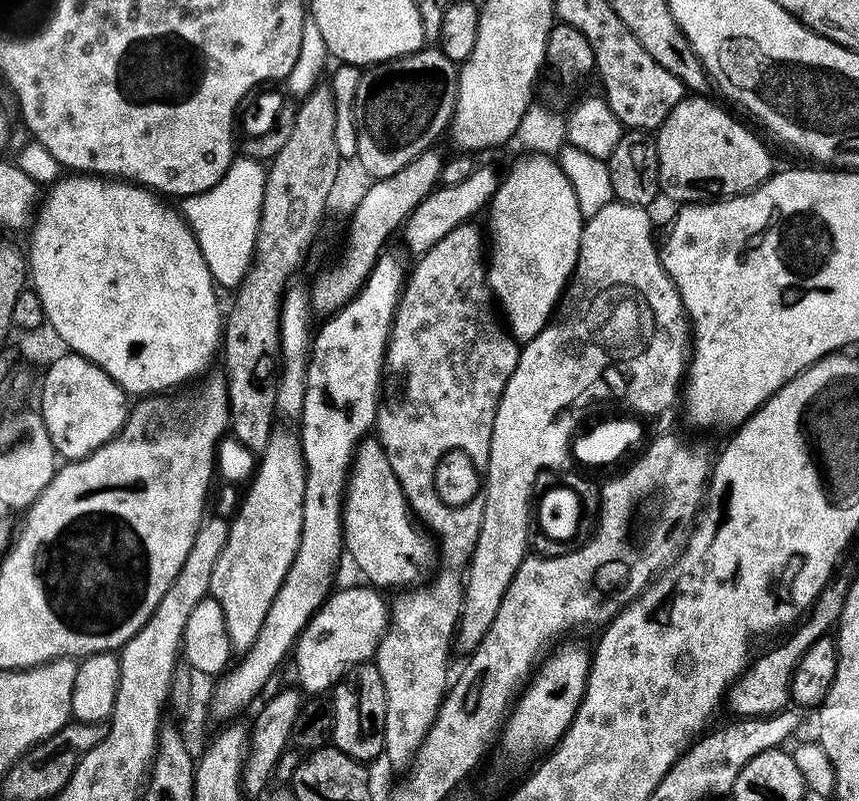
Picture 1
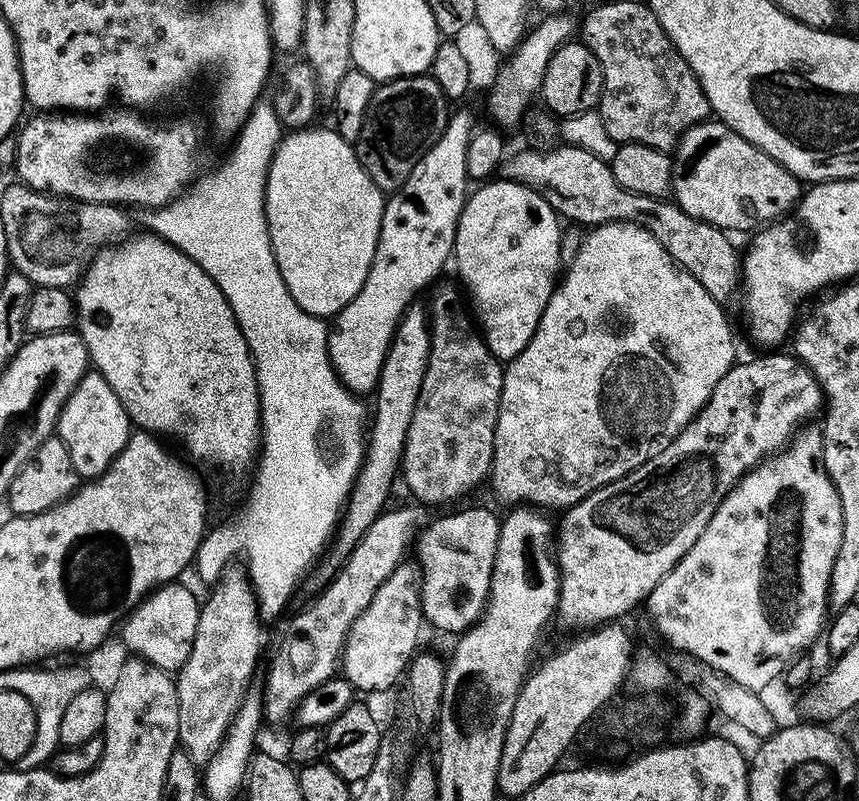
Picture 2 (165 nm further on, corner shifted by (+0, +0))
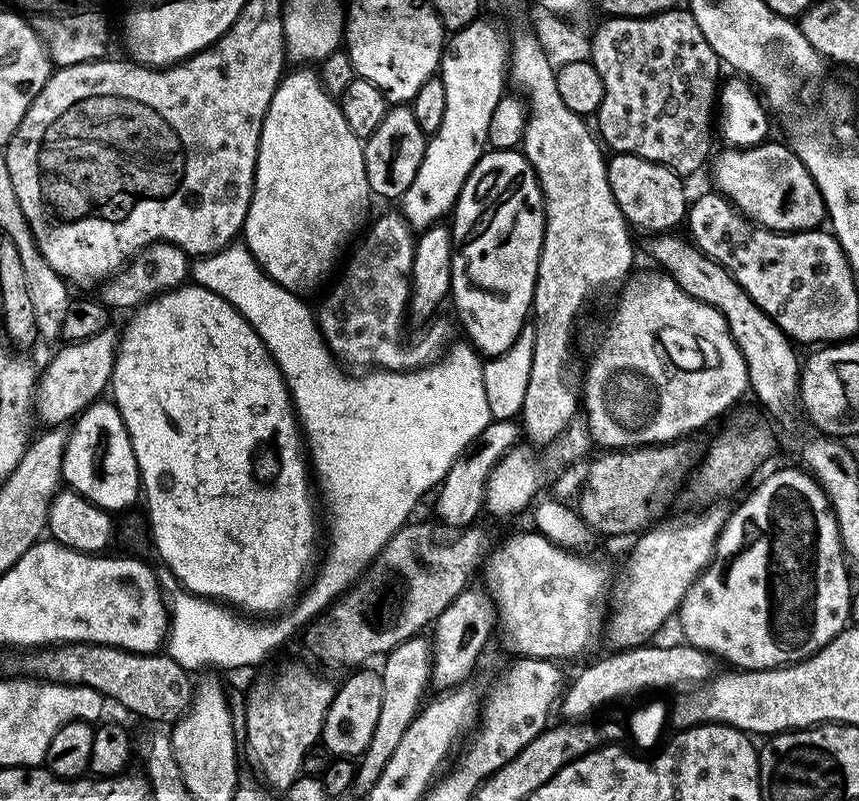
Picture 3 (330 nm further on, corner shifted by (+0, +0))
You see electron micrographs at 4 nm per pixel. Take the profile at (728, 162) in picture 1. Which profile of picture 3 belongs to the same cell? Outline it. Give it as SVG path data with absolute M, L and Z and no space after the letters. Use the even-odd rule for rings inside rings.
M772 143L756 144L753 148L725 147L725 152L720 157L717 155L710 164L712 180L717 184L713 185L743 216L771 232L819 229L826 220L824 199L814 178L810 178L810 170L802 166L787 143Z

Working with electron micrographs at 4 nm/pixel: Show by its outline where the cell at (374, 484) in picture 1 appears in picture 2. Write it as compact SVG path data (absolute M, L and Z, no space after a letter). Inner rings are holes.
M464 508L449 516L440 516L436 521L420 529L414 541L415 563L422 573L420 589L420 610L429 625L433 624L440 632L459 634L468 631L484 612L488 602L488 591L494 570L494 554L500 537L499 515L495 516L488 508Z

